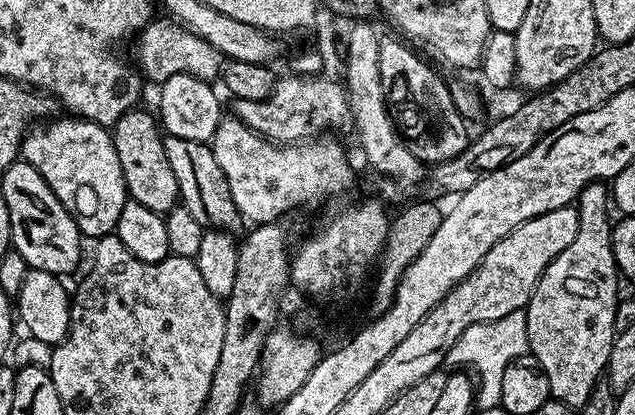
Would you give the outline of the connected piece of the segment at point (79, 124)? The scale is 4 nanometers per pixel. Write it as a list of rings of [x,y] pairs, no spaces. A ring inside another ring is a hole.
[[[50,118],[30,126],[21,143],[21,155],[51,185],[51,193],[71,212],[82,236],[96,241],[117,230],[119,213],[127,201],[123,165],[119,165],[119,153],[115,153],[113,136],[106,128],[90,119],[65,118],[69,119]]]

